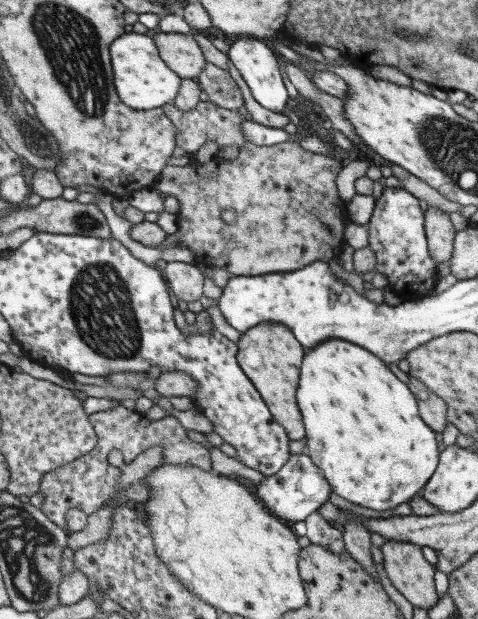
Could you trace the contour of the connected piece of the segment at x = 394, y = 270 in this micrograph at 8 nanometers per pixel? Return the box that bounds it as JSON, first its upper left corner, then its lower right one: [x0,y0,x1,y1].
[367,187,438,296]

